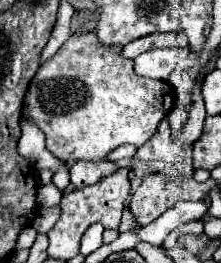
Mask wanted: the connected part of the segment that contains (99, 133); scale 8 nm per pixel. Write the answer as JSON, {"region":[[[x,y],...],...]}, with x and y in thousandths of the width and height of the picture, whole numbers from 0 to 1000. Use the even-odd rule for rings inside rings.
{"region":[[[407,122],[362,137],[335,129],[217,236],[190,243],[190,259],[145,297],[109,365],[109,433],[199,502],[208,563],[281,616],[443,616],[471,608],[480,586],[543,548],[624,555],[688,525],[715,471],[765,430],[787,392],[774,357],[733,357],[733,335],[742,319],[715,304],[615,289],[606,236],[552,213],[552,175],[462,175],[452,152]]]}

